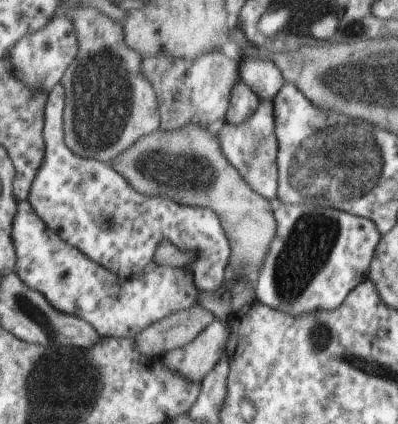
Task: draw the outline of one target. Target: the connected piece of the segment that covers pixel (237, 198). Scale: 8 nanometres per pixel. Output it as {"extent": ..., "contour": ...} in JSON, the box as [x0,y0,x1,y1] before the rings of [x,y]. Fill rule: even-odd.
{"extent":[112,125,277,288],"contour":[[[192,125],[168,132],[160,128],[142,136],[112,164],[141,194],[170,198],[185,206],[210,208],[219,214],[232,248],[226,270],[228,274],[237,273],[243,282],[241,288],[260,277],[276,237],[277,219],[270,200],[248,185],[239,169],[224,155],[217,133],[211,131]]]}

